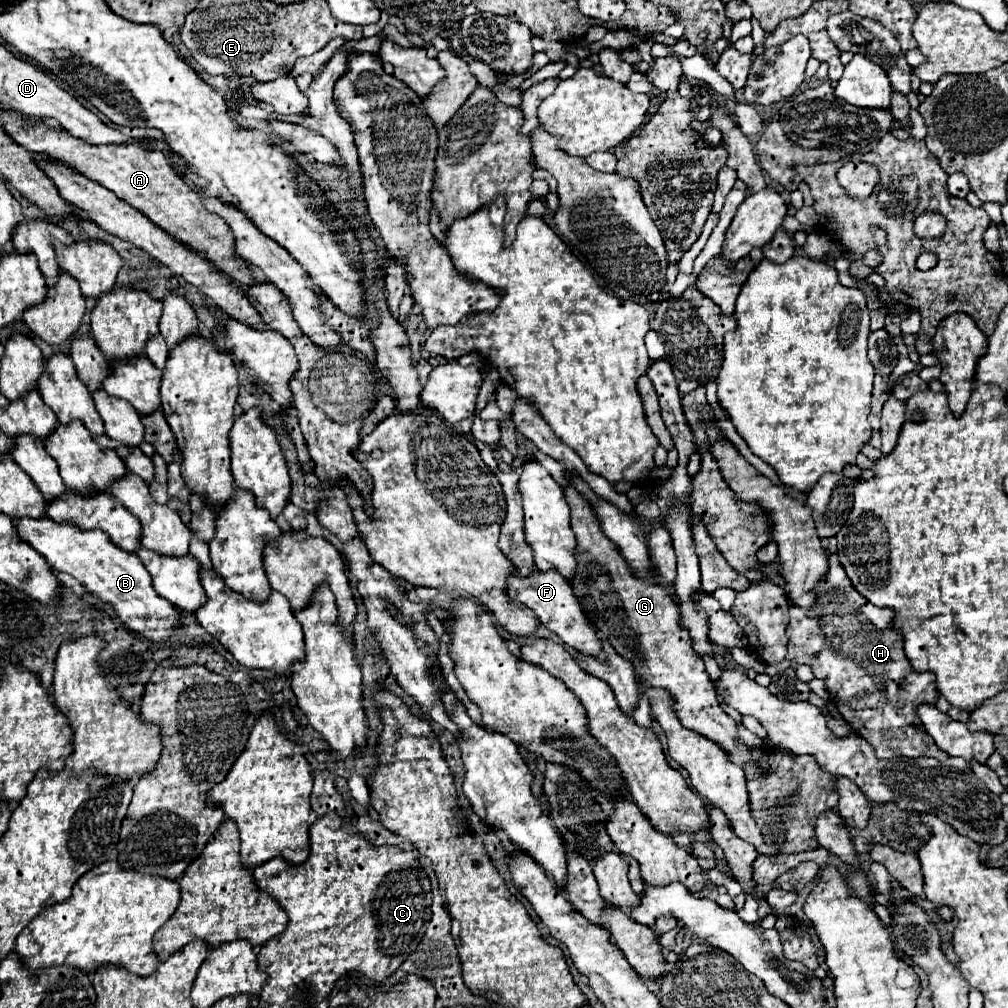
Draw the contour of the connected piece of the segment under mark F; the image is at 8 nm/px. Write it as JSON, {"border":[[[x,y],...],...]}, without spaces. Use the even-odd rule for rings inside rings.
{"border":[[[551,568],[547,572],[533,570],[527,576],[521,576],[519,572],[513,572],[513,574],[507,576],[507,588],[509,588],[509,596],[513,600],[519,600],[527,608],[531,608],[537,614],[537,618],[551,632],[555,632],[569,648],[575,648],[577,652],[591,654],[591,656],[597,656],[599,660],[605,660],[605,654],[603,654],[601,644],[599,644],[599,638],[593,632],[593,628],[587,624],[587,620],[583,616],[583,610],[579,608],[579,602],[575,600],[573,592],[571,592],[569,582],[555,568]]]}

